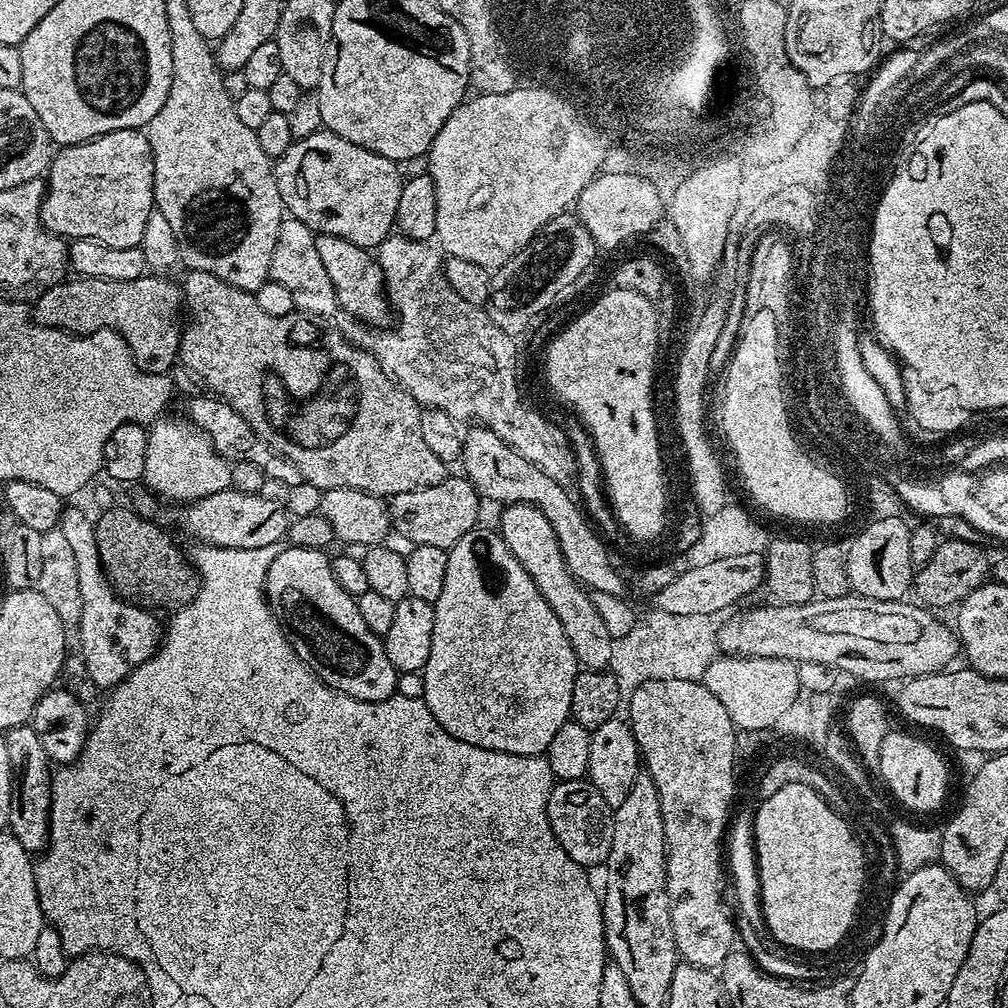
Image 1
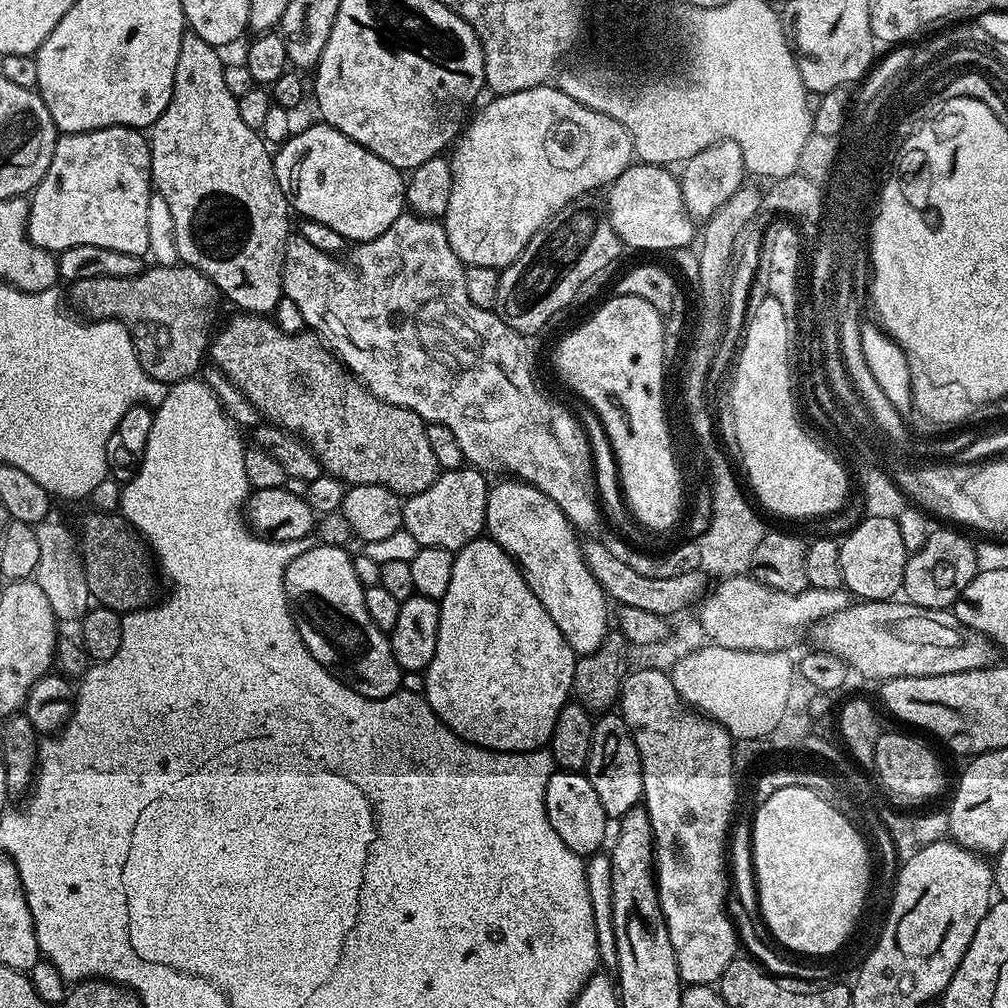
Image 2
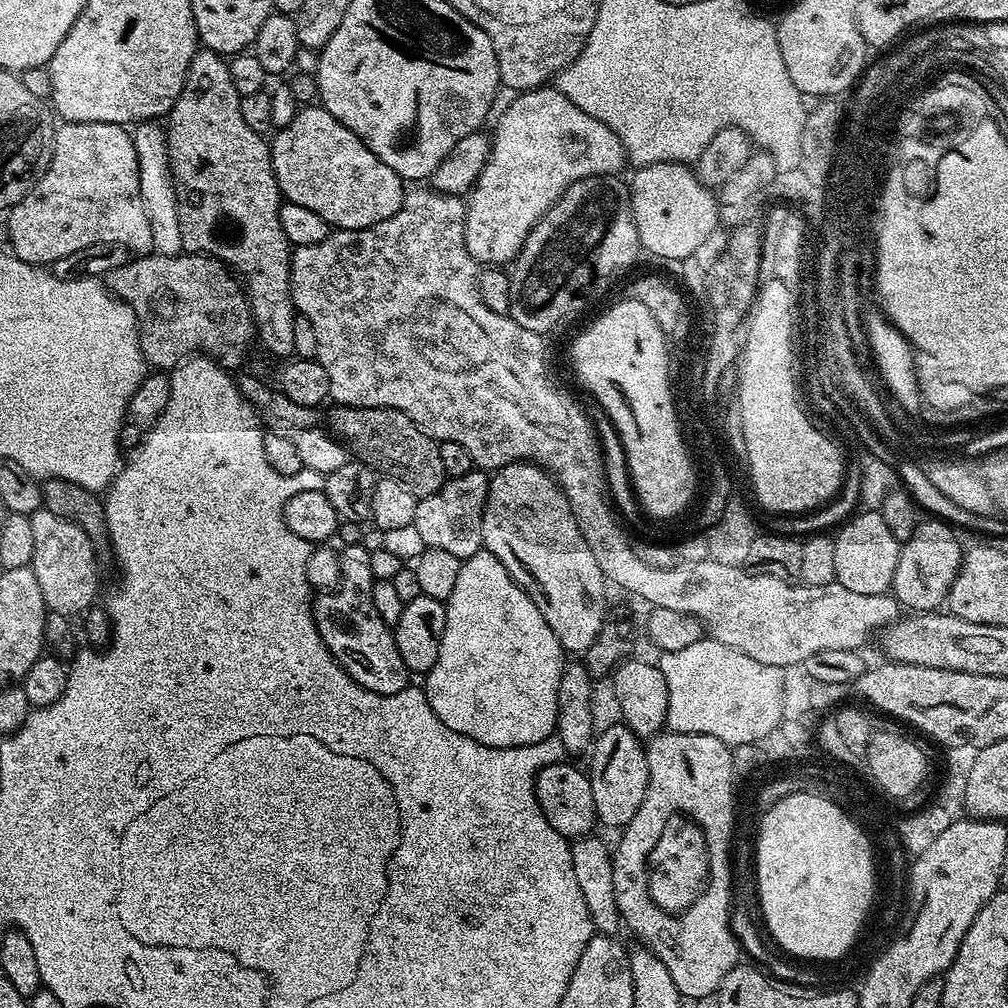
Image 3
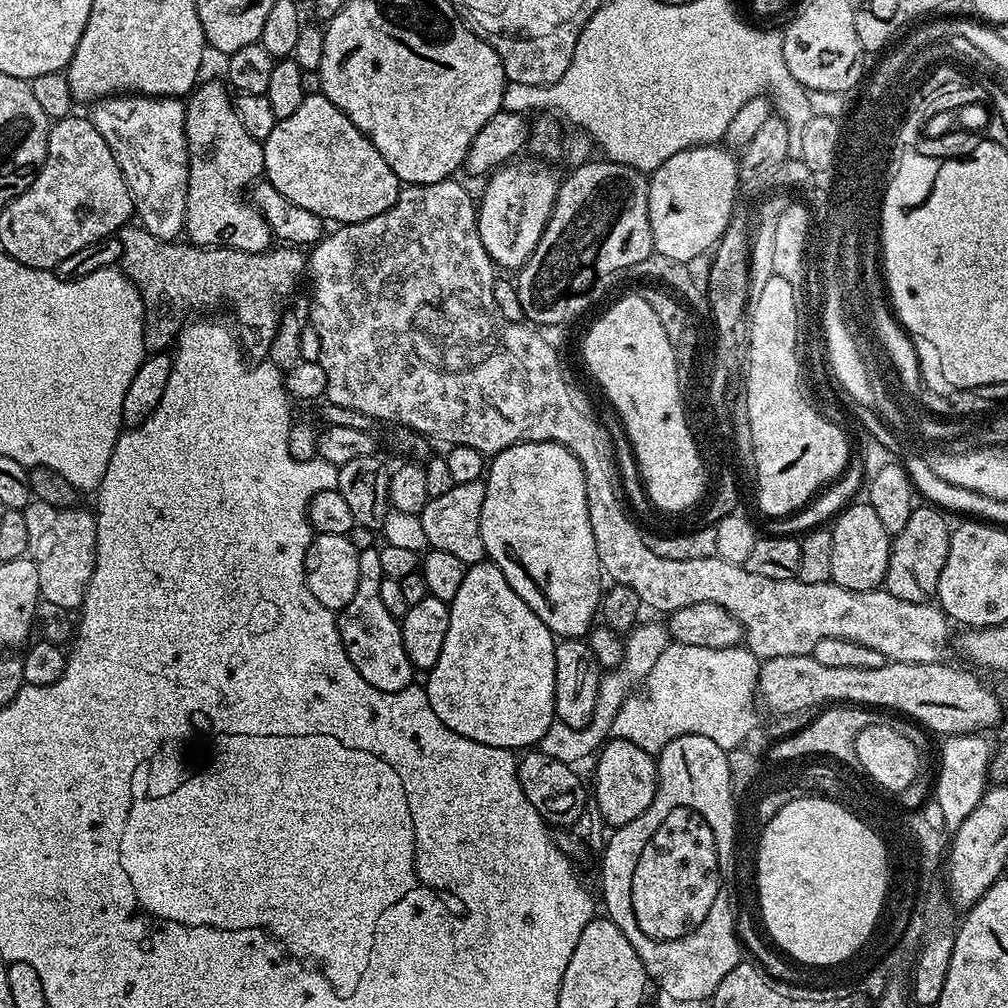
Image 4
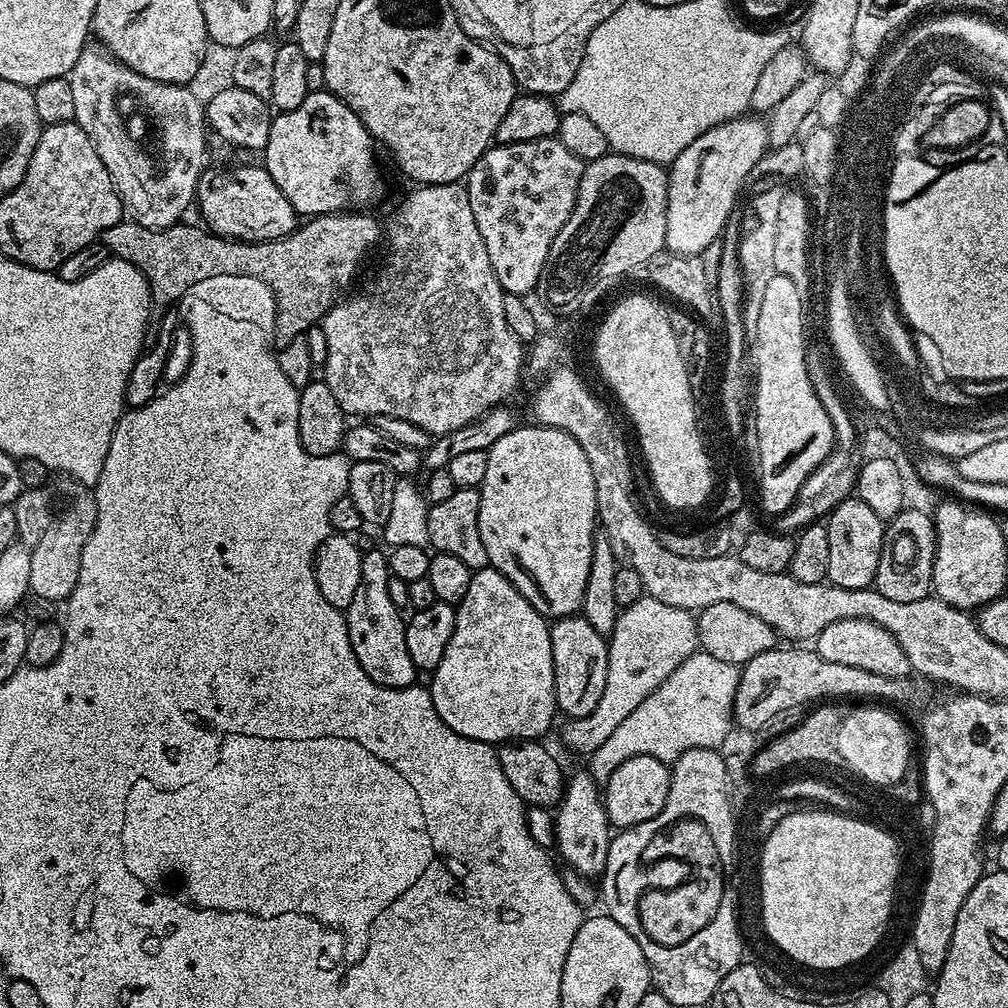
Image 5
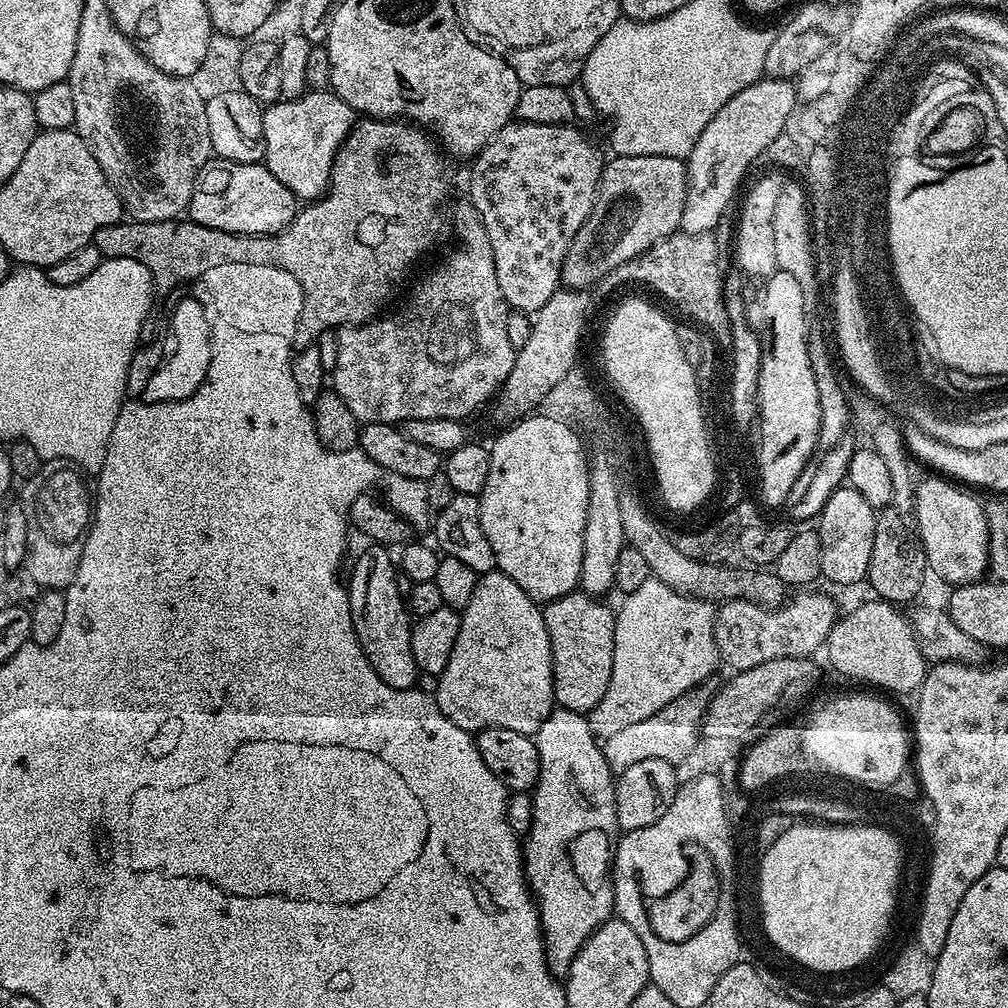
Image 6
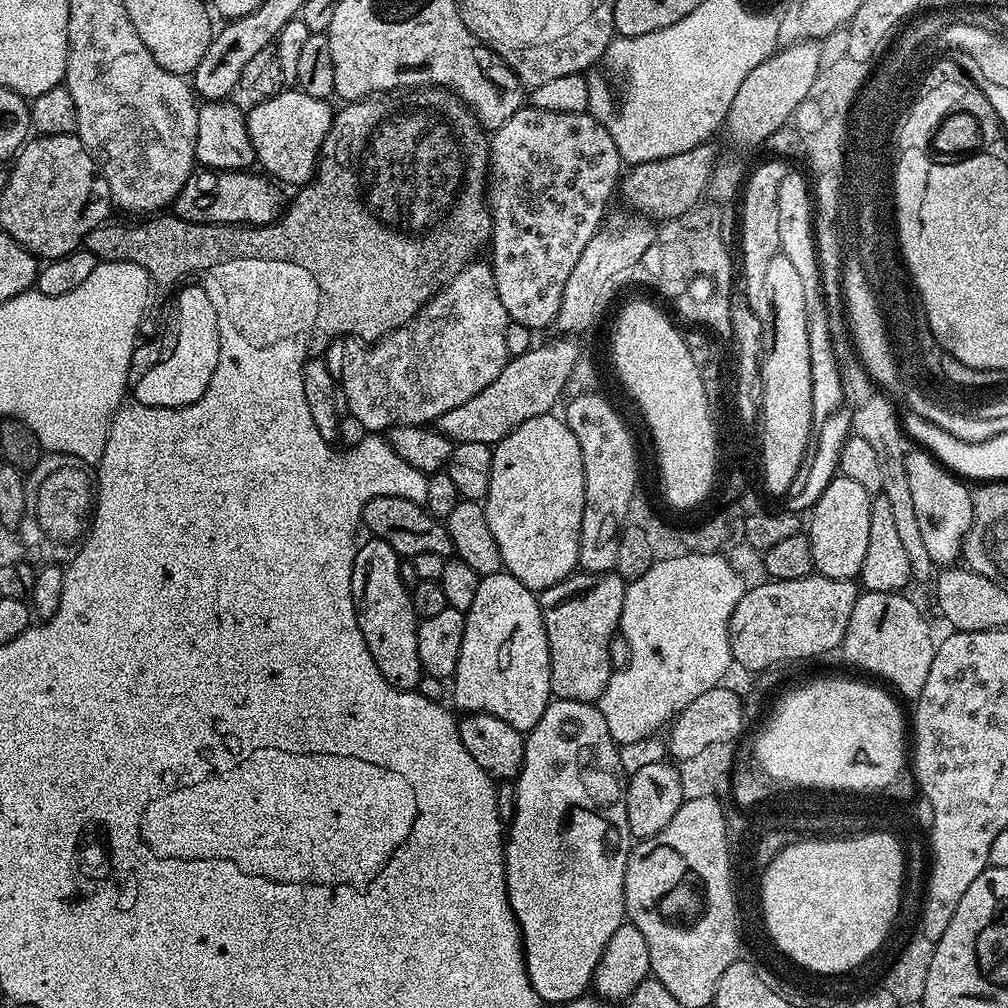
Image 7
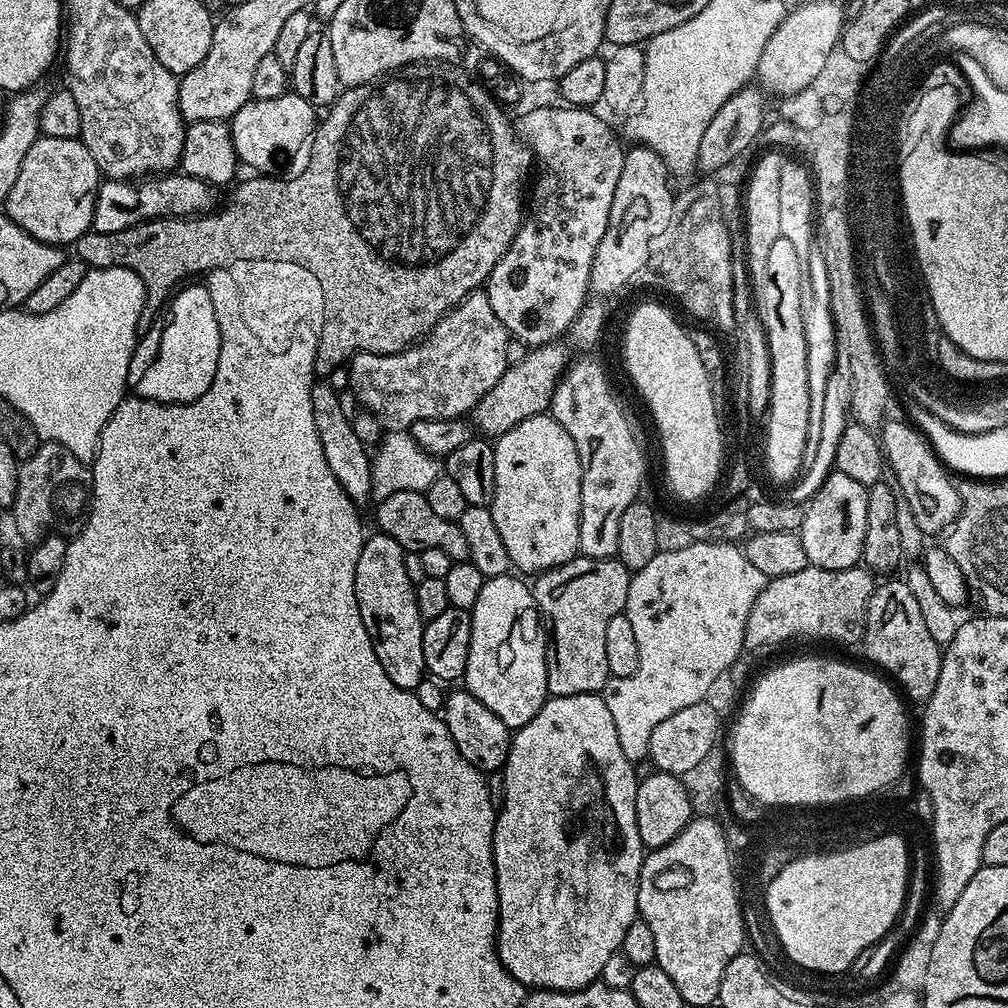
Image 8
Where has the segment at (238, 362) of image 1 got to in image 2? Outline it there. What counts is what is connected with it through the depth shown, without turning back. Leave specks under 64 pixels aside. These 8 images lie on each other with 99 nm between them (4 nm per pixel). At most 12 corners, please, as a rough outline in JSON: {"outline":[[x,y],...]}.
{"outline":[[260,314],[210,360],[348,486],[422,494],[428,424]]}

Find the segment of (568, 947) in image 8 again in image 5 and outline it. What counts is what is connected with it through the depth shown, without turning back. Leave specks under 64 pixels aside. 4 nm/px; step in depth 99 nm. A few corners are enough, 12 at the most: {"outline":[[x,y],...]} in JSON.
{"outline":[[569,775],[554,847],[576,872],[604,871],[610,825],[602,788]]}

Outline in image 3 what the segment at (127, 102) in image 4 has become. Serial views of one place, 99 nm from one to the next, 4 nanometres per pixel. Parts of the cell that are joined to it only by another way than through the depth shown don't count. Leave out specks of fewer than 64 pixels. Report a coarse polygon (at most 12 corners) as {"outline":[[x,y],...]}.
{"outline":[[141,122],[130,135],[152,252],[184,252],[167,131]]}

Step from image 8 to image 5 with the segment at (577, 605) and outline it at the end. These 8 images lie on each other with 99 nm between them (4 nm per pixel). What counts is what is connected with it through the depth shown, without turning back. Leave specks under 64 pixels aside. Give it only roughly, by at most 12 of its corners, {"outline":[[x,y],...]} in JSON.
{"outline":[[583,614],[551,621],[556,706],[577,720],[606,690],[608,640]]}

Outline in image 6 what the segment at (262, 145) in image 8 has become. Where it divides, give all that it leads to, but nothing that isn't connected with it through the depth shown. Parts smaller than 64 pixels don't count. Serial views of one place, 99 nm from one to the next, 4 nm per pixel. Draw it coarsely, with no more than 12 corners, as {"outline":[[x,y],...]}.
{"outline":[[331,90],[264,108],[270,174],[311,202],[354,127]]}

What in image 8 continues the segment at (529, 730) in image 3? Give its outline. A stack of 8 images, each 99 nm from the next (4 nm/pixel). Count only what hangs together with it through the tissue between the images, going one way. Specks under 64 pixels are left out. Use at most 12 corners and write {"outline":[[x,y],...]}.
{"outline":[[489,576],[463,687],[508,729],[548,695],[531,587]]}

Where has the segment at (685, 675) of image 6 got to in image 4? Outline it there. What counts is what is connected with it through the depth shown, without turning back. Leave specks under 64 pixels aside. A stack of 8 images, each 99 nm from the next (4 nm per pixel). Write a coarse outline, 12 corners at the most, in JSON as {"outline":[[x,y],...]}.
{"outline":[[637,623],[603,673],[585,728],[553,722],[539,751],[576,766],[612,736],[614,714],[668,649],[663,623]]}

